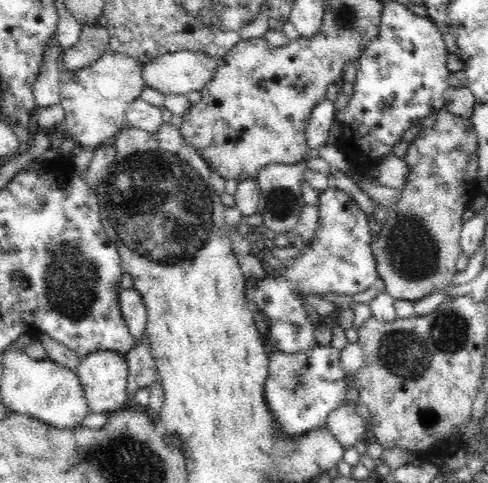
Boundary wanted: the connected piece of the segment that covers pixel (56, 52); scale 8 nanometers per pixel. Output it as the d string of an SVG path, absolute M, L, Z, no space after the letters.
M55 40L45 50L45 54L41 58L42 66L33 86L34 101L37 108L59 104L59 76L61 70L63 70L61 67L63 48L59 41Z

